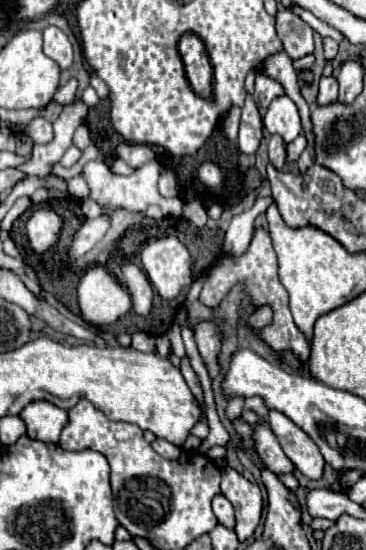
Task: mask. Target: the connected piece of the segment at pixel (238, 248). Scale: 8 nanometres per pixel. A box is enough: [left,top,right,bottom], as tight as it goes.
[222,196,272,256]

